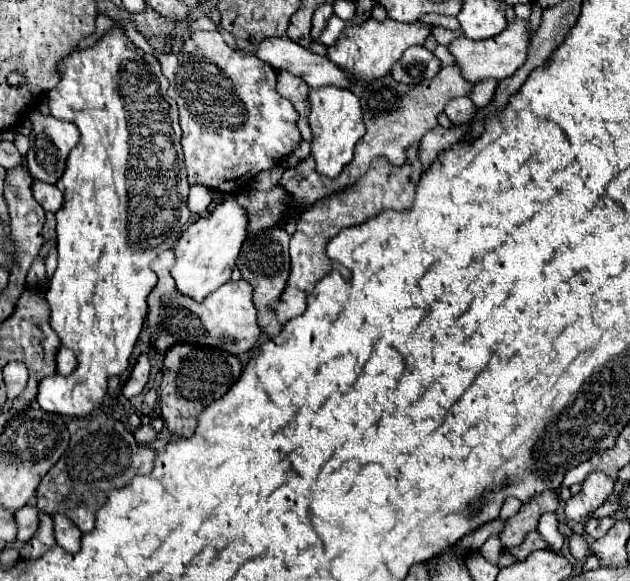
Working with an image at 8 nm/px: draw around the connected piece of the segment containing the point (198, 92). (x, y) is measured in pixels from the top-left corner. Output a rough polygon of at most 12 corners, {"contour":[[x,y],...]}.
{"contour":[[196,31],[158,57],[190,185],[240,193],[302,141],[276,71]]}

